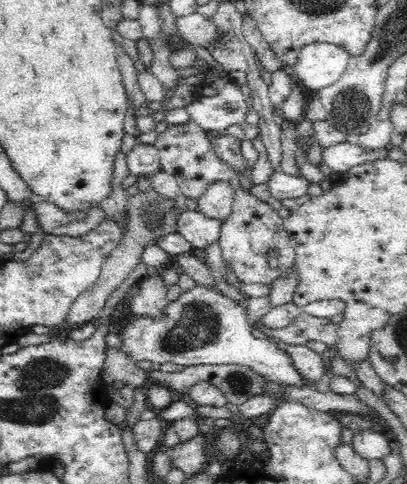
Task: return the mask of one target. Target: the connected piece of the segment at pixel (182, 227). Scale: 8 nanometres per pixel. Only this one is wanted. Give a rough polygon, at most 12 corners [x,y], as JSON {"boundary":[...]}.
{"boundary":[[185,210],[176,225],[192,247],[207,251],[222,220]]}

